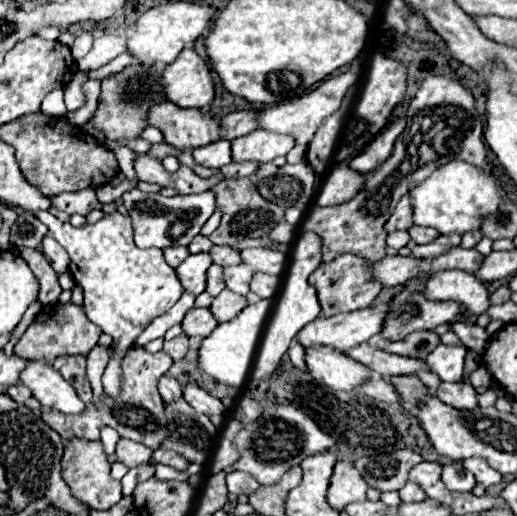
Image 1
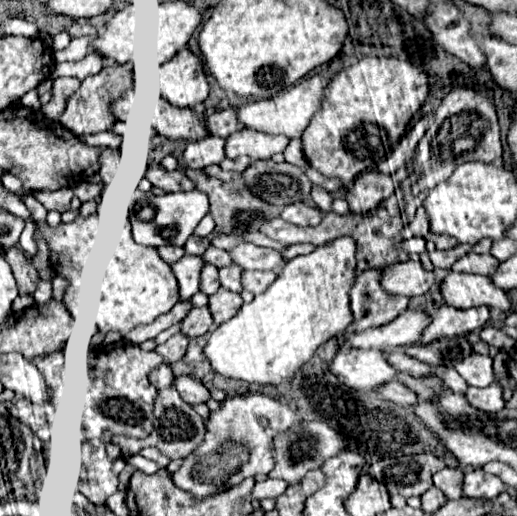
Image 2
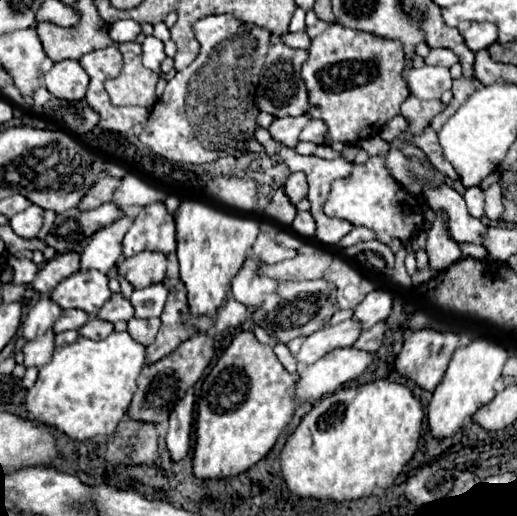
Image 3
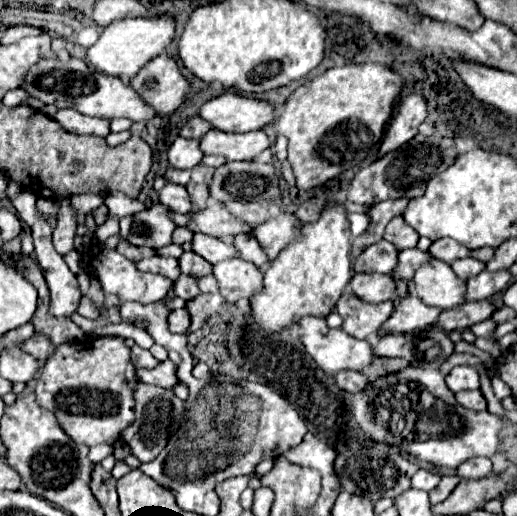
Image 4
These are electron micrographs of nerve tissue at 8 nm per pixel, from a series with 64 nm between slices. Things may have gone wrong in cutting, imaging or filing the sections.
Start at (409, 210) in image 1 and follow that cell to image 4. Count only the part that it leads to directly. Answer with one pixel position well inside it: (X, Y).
(398, 232)

